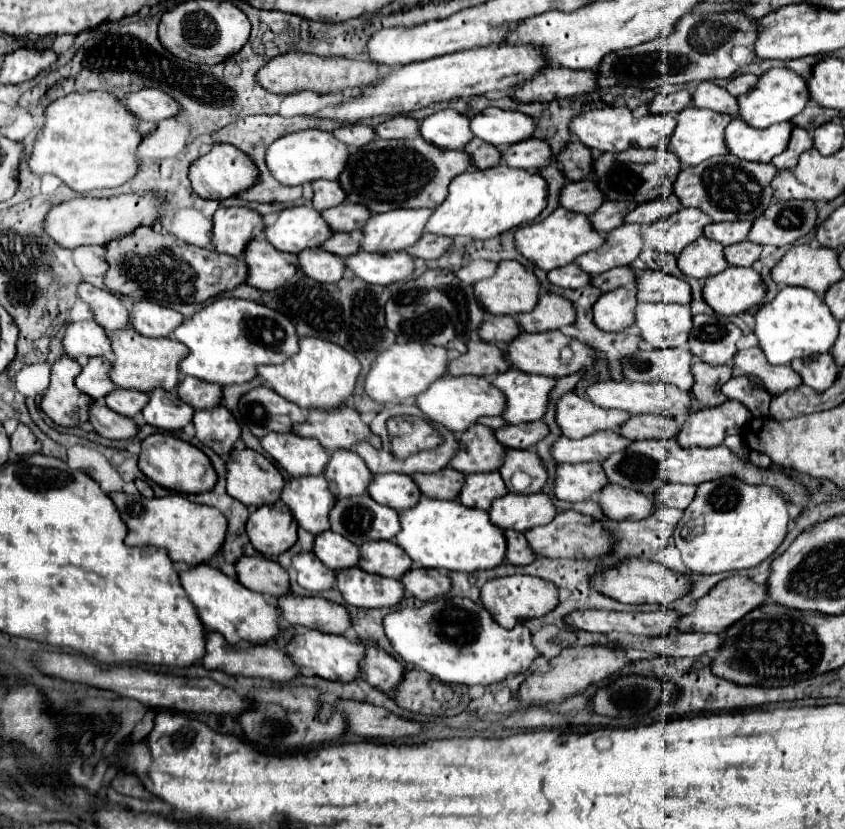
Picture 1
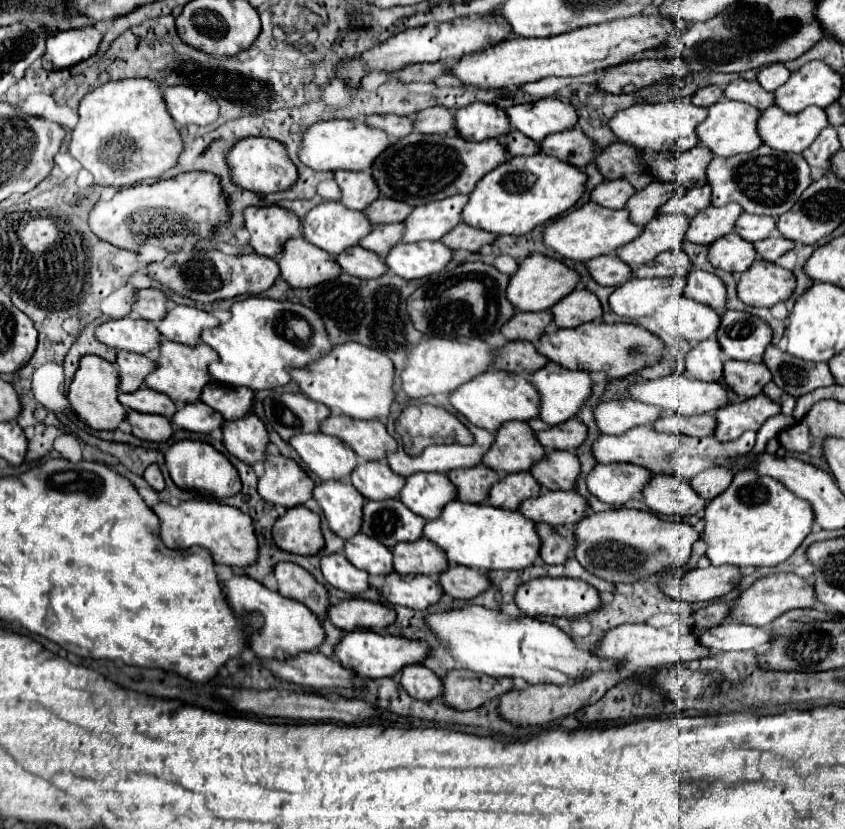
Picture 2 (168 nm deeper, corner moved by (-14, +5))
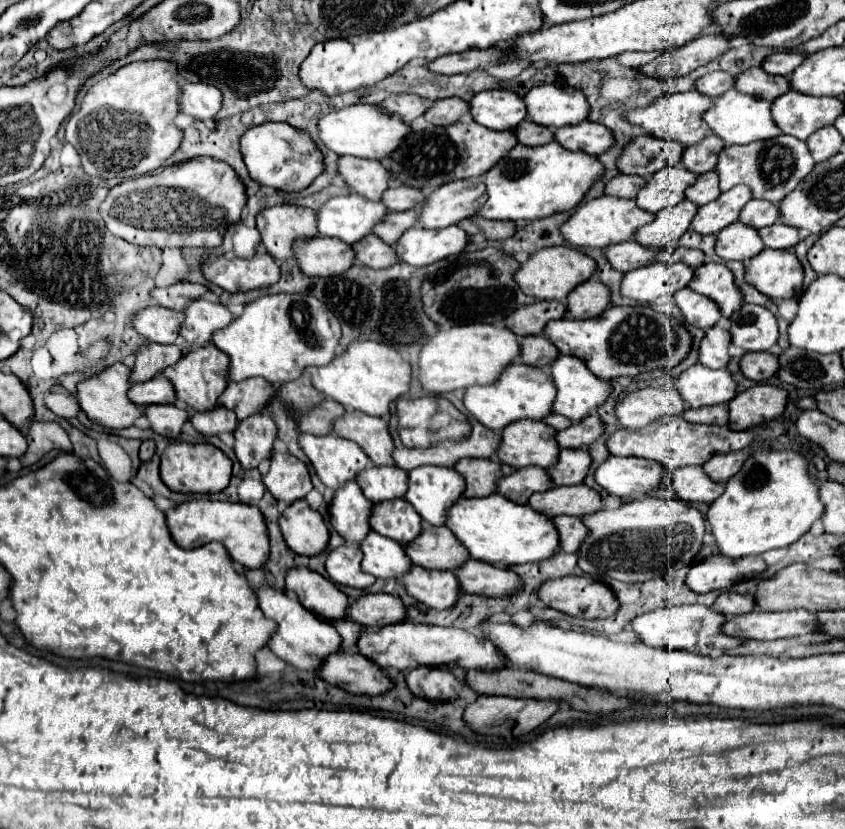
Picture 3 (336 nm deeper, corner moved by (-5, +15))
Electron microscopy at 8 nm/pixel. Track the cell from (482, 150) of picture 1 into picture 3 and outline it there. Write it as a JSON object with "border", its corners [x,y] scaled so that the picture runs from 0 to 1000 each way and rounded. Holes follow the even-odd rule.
{"border":[[[619,145],[617,152],[609,157],[609,162],[612,162],[612,169],[621,176],[640,176],[657,169],[654,154],[643,154],[628,145]]]}

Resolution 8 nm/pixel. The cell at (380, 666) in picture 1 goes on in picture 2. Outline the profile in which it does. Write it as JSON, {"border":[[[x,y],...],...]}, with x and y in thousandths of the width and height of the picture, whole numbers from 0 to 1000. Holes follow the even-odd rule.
{"border":[[[483,801],[473,811],[476,830],[492,844],[511,844],[521,840],[521,818],[502,801]]]}

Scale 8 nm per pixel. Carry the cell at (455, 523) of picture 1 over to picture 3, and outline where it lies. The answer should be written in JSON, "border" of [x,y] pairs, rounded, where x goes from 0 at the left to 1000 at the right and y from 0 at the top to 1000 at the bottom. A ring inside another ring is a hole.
{"border":[[[588,593],[574,601],[546,598],[529,620],[529,634],[553,659],[557,673],[591,683],[638,678],[662,666],[662,644],[650,622],[633,618],[626,608],[609,608]]]}

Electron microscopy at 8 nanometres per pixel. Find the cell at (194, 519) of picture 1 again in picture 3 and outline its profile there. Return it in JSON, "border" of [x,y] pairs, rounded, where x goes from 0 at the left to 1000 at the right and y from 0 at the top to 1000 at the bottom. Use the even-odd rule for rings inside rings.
{"border":[[[245,601],[224,603],[198,618],[198,634],[214,661],[236,661],[247,654],[262,654],[271,671],[290,685],[311,685],[318,676],[316,634],[311,632],[311,620],[304,610],[288,606],[250,606]]]}

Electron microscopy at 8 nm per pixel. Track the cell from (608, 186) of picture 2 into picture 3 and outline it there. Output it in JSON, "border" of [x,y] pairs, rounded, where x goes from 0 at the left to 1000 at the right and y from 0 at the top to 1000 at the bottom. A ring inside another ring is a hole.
{"border":[[[733,210],[728,212],[718,227],[716,234],[730,236],[730,239],[754,239],[754,232],[766,222],[763,215],[759,212],[744,212],[744,210]]]}

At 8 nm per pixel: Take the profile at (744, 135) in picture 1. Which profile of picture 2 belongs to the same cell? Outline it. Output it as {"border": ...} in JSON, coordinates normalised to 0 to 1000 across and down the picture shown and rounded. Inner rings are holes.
{"border":[[[918,128],[899,135],[895,157],[907,176],[923,183],[942,183],[954,181],[970,157],[980,152],[978,138],[968,128],[959,128],[947,138],[930,138]]]}

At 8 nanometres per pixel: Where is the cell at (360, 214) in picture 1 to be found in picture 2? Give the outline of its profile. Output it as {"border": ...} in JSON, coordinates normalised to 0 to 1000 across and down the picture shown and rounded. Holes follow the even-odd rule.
{"border":[[[447,239],[436,248],[436,253],[428,253],[428,258],[433,258],[433,263],[440,270],[476,268],[485,256],[488,256],[488,248],[473,241],[464,241],[464,239]]]}

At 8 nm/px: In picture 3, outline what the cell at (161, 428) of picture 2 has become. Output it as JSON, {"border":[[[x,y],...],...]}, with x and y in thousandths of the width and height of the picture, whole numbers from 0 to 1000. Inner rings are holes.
{"border":[[[179,487],[169,492],[172,502],[179,509],[179,516],[198,528],[209,528],[214,524],[217,511],[224,507],[224,497],[214,495],[205,487]]]}

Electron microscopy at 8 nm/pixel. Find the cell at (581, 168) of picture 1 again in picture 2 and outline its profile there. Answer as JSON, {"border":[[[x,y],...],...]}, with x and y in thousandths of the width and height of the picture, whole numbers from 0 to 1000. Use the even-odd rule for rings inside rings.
{"border":[[[724,171],[703,191],[703,198],[708,200],[710,210],[717,217],[729,217],[738,210],[760,210],[760,198],[755,186],[757,183],[753,179],[738,171]]]}

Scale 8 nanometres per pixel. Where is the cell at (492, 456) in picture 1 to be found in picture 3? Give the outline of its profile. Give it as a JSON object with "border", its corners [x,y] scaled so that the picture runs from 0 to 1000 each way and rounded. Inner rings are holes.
{"border":[[[614,507],[595,519],[595,533],[588,550],[595,560],[607,565],[638,562],[650,567],[662,555],[662,536],[657,531],[659,519],[645,509]]]}

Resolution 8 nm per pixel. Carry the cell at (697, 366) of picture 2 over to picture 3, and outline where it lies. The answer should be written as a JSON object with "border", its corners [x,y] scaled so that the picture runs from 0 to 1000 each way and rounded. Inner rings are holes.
{"border":[[[844,393],[837,398],[830,417],[827,417],[827,437],[837,444],[858,444],[865,434],[863,429],[865,417],[865,400]]]}

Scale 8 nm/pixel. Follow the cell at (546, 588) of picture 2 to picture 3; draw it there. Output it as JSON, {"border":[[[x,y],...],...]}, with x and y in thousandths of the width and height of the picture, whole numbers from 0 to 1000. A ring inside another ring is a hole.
{"border":[[[697,695],[647,700],[638,709],[645,731],[683,745],[721,745],[733,736],[733,724],[721,707]]]}

